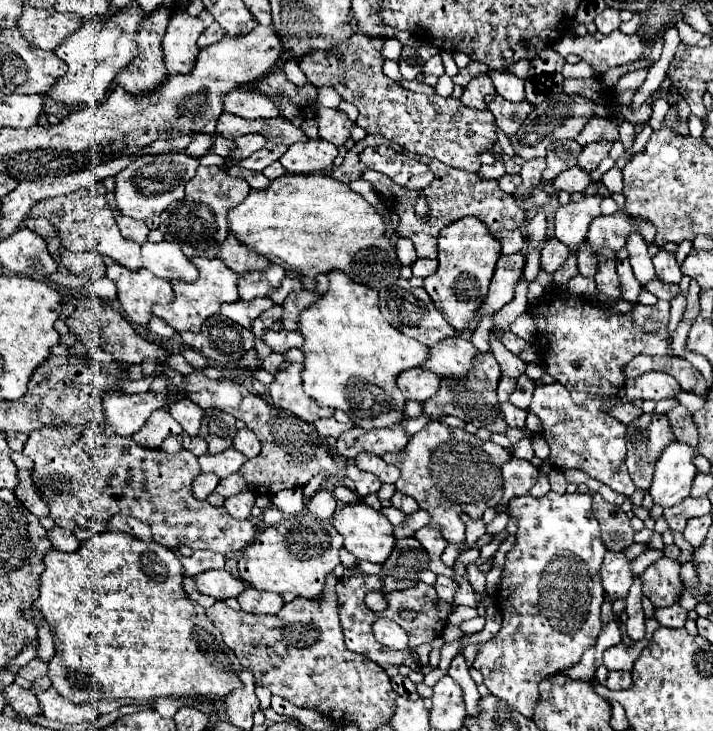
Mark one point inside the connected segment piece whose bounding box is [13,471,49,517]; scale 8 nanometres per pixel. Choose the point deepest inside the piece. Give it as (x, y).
(26, 493)

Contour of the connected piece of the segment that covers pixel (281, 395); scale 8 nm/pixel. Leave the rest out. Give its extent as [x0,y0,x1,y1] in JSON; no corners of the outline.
[269,363,333,423]

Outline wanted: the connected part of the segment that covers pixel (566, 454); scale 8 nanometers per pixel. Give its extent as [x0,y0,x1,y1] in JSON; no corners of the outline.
[529,383,635,497]

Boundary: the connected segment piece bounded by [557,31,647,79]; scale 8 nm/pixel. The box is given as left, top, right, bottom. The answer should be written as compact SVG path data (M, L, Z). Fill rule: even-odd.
M613 31L611 35L585 35L571 37L563 35L557 41L557 53L577 53L581 59L589 61L595 69L597 79L605 75L615 65L625 65L643 57L647 49L645 39L639 35L625 35L621 31Z

